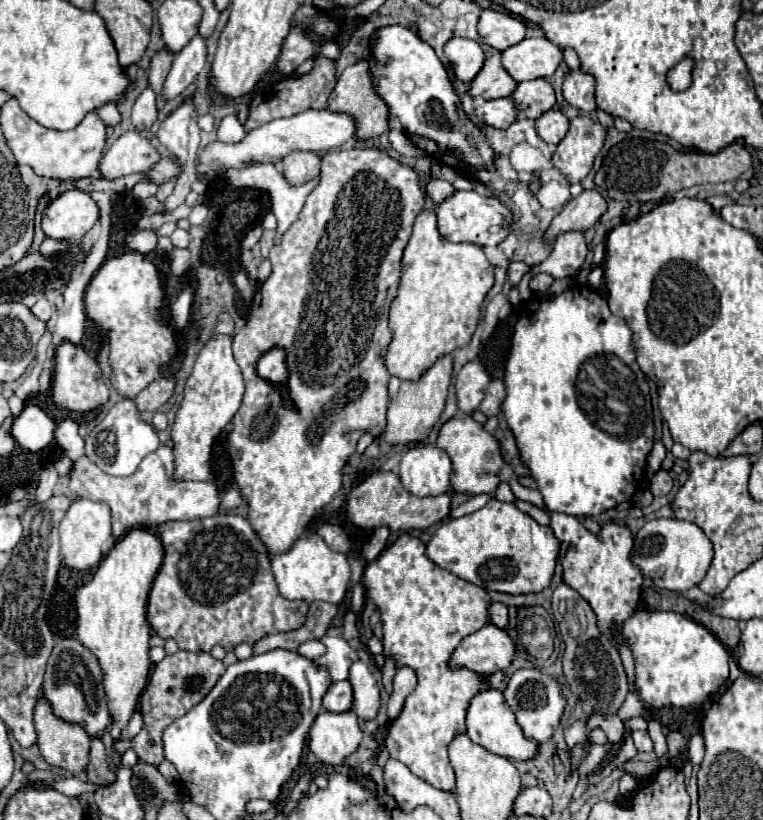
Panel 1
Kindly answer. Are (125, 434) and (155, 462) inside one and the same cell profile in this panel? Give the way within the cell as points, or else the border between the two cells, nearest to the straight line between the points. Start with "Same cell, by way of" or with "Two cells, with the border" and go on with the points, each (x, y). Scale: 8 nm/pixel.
Two cells, with the border (85, 456), (89, 457), (104, 473), (124, 478), (133, 475), (138, 470), (140, 463), (150, 453), (157, 451), (163, 442)

